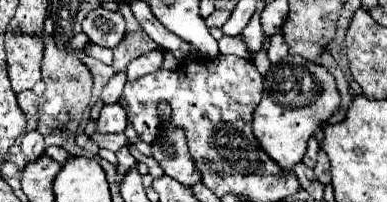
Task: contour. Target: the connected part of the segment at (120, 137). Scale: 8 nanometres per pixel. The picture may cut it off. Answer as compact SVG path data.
M93 134L91 136L91 140L99 146L99 148L107 148L107 150L113 150L113 152L117 152L119 148L123 148L125 146L125 134Z

